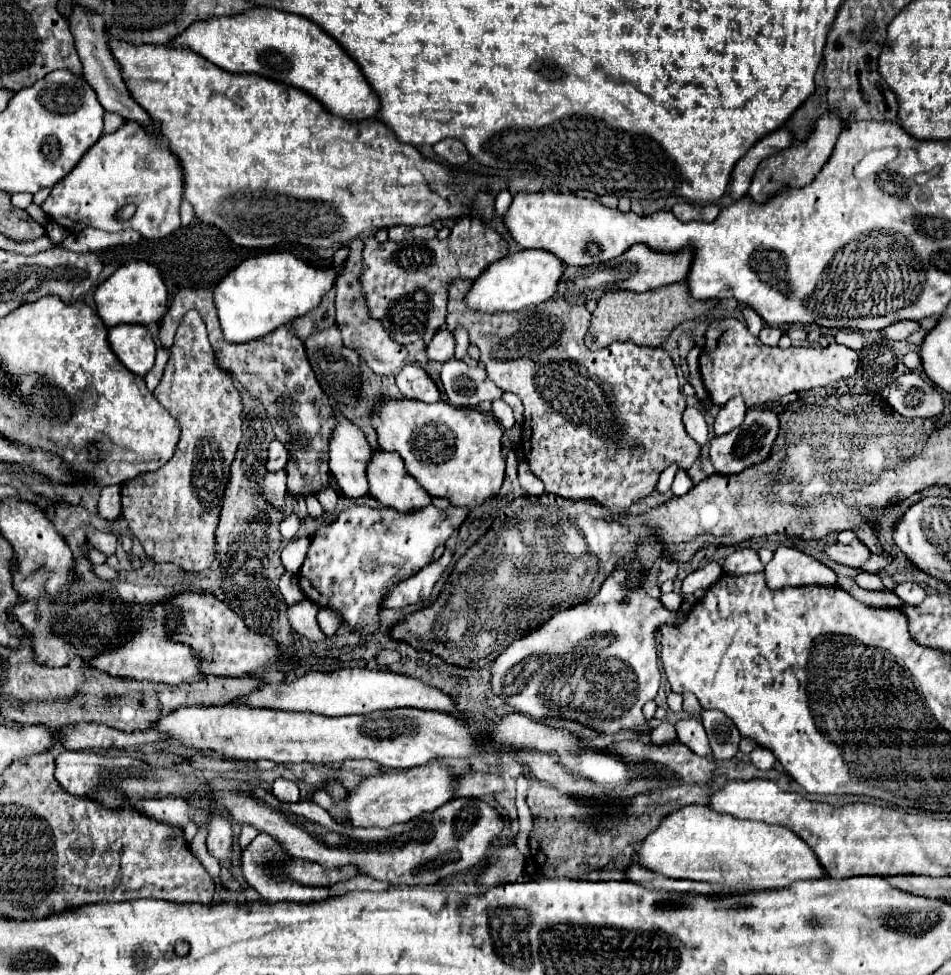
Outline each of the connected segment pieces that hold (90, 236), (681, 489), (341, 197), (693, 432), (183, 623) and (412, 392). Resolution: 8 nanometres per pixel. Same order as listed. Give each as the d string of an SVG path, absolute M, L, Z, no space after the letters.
M87 228L81 234L71 234L63 240L63 246L73 252L97 252L103 248L119 246L119 244L137 244L141 236L135 230L121 232L103 232L95 228Z
M677 472L675 474L675 482L673 482L673 486L671 486L671 492L675 494L675 496L681 496L681 494L685 494L687 490L691 490L691 478L689 478L689 474L687 472Z
M109 38L109 50L113 54L113 58L117 60L119 68L121 68L121 76L127 84L129 94L133 96L133 100L147 110L147 114L151 114L151 118L159 124L159 130L165 138L165 142L169 144L169 150L179 158L179 164L183 168L183 188L185 188L185 198L191 202L195 216L211 226L217 226L221 232L225 232L235 244L239 246L247 246L247 248L269 248L275 246L279 242L299 242L305 246L319 246L319 248L331 248L333 244L347 244L349 240L367 234L367 232L375 232L379 228L391 228L397 224L403 226L425 226L425 224L433 224L435 220L445 220L445 218L459 218L461 212L465 212L467 208L473 212L479 212L479 216L483 218L491 218L493 216L493 198L499 190L507 188L505 180L501 178L493 178L493 176L485 176L485 174L461 174L461 176L451 176L449 170L437 162L431 162L427 158L423 158L411 144L403 144L395 138L395 134L381 122L361 122L363 124L363 136L361 136L361 128L357 124L351 126L351 122L337 118L333 114L329 114L313 96L309 96L307 92L301 92L299 88L287 86L287 84L279 84L273 80L267 80L263 76L251 76L251 74L231 74L225 72L221 68L217 68L215 64L211 64L209 60L205 60L203 56L199 56L197 52L193 52L191 48L183 48L183 46L173 46L163 44L163 46L151 46L151 44L127 44L123 40L115 40Z
M685 418L683 420L683 426L687 428L689 436L699 444L703 446L707 442L707 424L705 424L705 418Z
M181 592L163 600L163 604L171 608L167 618L169 638L173 642L187 644L195 650L195 656L201 658L199 666L205 676L241 678L245 674L253 674L257 668L273 664L279 656L279 648L269 636L247 630L243 620L209 592Z
M415 364L403 366L403 370L397 374L397 388L405 398L415 398L421 402L439 402L441 394L435 386L435 382L429 378L429 374Z

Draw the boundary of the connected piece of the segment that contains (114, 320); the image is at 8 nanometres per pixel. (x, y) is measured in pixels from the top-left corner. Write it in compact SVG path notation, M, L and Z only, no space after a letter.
M129 262L117 268L95 290L95 308L107 328L117 324L151 324L167 312L167 288L155 266L147 262Z

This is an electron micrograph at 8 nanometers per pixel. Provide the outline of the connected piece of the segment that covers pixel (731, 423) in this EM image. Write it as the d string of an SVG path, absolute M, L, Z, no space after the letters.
M739 396L731 398L725 406L719 408L719 412L715 416L715 434L721 436L721 434L727 434L733 428L741 426L745 414L747 414L747 404L743 402L743 398L739 398Z

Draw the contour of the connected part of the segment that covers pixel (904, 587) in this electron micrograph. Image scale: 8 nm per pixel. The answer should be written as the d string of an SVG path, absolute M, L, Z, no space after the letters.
M899 582L897 586L895 586L895 590L893 590L903 602L907 602L907 604L919 604L927 594L925 594L925 590L917 584L917 582Z

